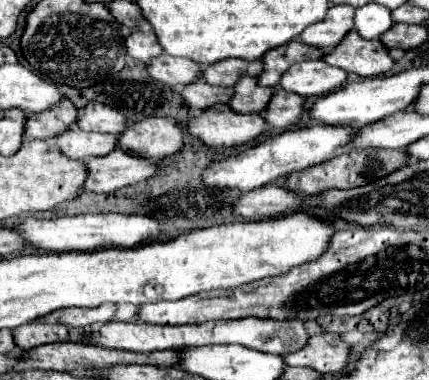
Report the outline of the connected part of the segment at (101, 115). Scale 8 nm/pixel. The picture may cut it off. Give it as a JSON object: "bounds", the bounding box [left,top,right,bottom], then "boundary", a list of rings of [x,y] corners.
{"bounds":[75,103,127,133],"boundary":[[[87,103],[83,111],[79,111],[75,125],[81,131],[99,131],[99,133],[121,133],[127,127],[125,117],[107,105]]]}

